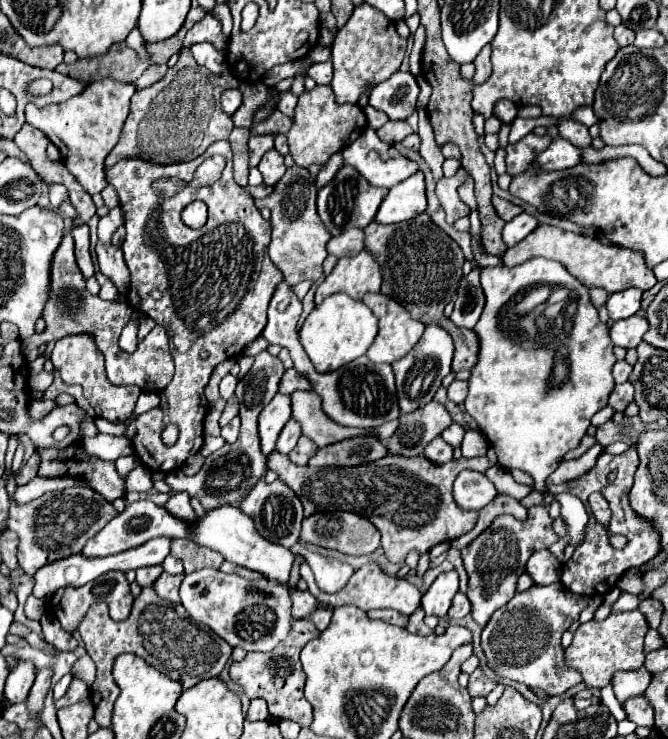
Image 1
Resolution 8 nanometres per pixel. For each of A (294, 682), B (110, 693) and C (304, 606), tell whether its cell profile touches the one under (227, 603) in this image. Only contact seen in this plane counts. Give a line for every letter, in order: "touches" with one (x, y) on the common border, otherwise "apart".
A: touches (276, 645)
B: touches (205, 625)
C: touches (291, 602)

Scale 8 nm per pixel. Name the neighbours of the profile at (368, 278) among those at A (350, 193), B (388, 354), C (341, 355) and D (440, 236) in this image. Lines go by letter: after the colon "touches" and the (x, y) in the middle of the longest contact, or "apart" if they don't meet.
A: apart
B: touches (368, 293)
C: touches (344, 293)
D: touches (378, 266)

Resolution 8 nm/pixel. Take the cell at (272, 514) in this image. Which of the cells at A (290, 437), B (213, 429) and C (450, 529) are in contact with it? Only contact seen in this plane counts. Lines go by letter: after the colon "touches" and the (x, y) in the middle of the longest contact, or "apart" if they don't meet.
A: apart
B: apart
C: touches (295, 495)

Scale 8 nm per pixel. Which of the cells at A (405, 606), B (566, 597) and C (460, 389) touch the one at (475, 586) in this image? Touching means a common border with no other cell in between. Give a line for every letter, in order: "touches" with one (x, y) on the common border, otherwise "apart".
A: apart
B: touches (497, 609)
C: apart

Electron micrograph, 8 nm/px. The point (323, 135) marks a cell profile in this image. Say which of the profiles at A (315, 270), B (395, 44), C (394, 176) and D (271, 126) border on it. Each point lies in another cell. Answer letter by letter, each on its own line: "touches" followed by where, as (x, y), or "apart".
A: touches (300, 165)
B: touches (337, 101)
C: touches (353, 141)
D: touches (292, 125)

